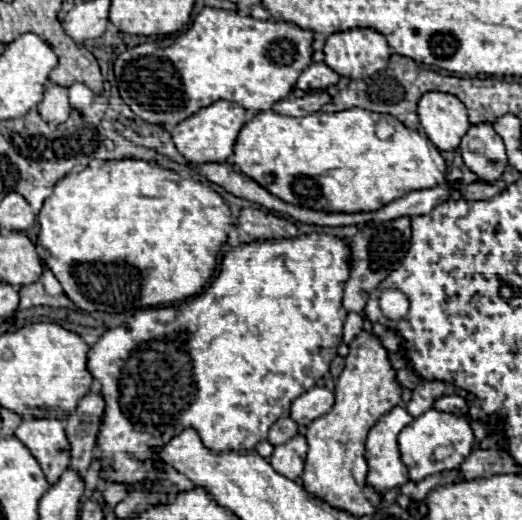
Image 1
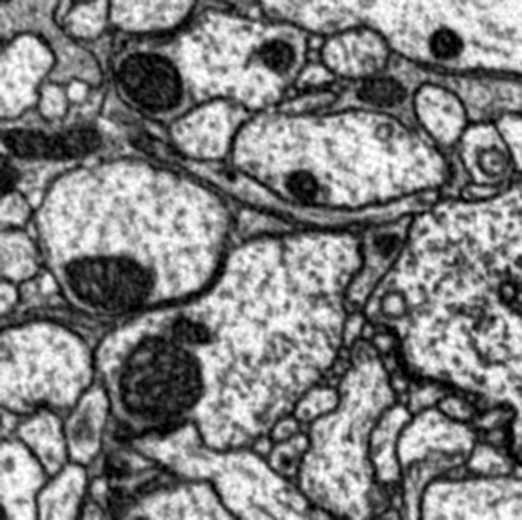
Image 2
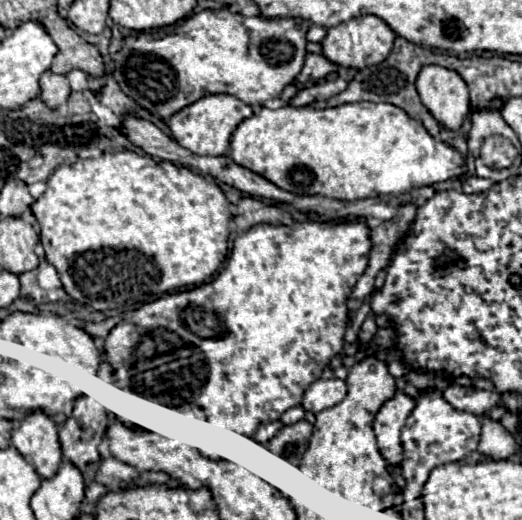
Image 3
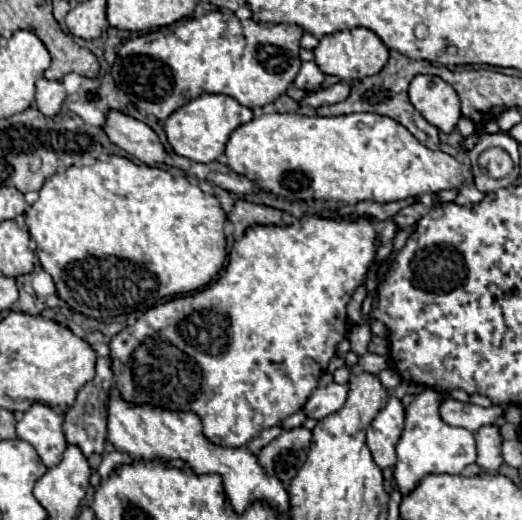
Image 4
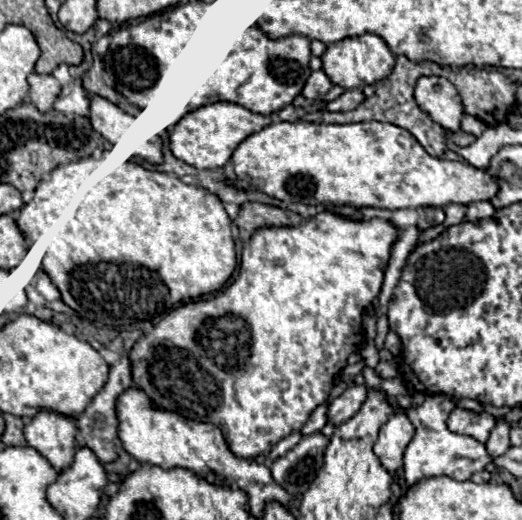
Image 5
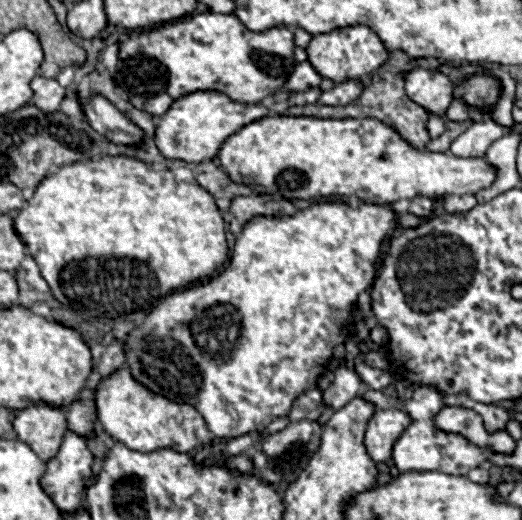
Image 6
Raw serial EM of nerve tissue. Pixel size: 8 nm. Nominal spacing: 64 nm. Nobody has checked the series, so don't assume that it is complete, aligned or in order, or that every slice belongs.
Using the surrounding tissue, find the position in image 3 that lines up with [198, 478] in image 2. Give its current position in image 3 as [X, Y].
[193, 490]

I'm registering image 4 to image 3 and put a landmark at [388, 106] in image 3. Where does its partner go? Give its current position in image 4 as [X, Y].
[383, 117]

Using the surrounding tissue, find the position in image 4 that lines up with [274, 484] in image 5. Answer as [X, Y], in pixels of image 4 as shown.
[257, 471]

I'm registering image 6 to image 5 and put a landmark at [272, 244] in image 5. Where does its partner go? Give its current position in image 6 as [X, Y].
[264, 238]

